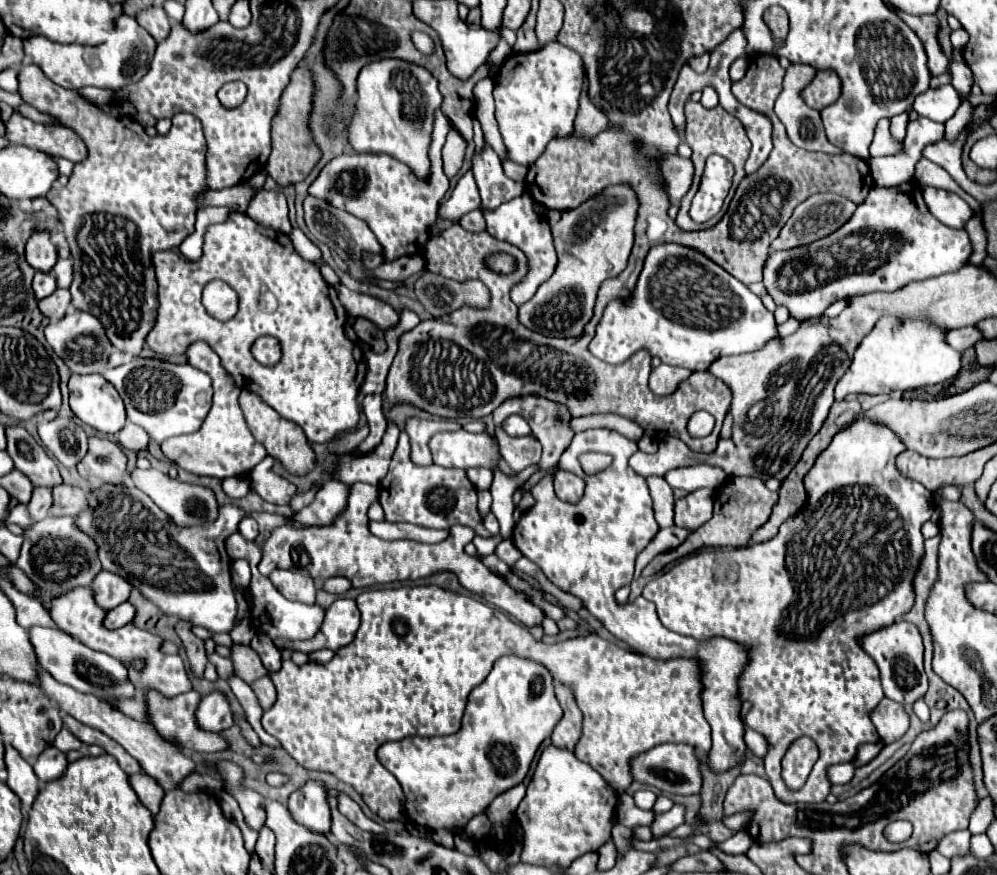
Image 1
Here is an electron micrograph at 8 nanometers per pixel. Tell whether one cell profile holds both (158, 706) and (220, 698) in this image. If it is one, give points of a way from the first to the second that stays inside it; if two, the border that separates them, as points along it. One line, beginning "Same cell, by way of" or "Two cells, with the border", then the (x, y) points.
Two cells, with the border (202, 698), (202, 701), (200, 702), (200, 705), (198, 706), (196, 712), (197, 723), (205, 731), (221, 733)

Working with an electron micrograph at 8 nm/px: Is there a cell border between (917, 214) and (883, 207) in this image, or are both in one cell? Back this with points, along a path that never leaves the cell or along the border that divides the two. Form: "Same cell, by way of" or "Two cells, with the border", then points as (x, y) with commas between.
Same cell, by way of (897, 212)

